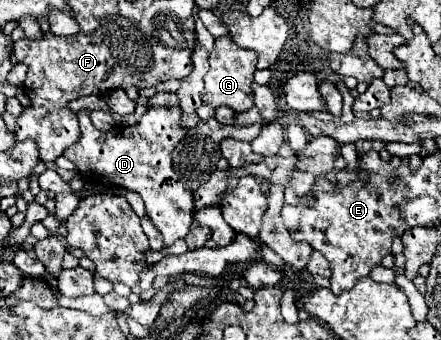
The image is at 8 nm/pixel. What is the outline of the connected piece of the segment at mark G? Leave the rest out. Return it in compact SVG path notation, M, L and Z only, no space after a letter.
M229 36L217 38L215 48L209 54L209 72L205 74L205 90L203 90L203 102L217 108L217 106L229 106L235 112L245 112L253 106L253 72L255 72L255 52L239 48Z

